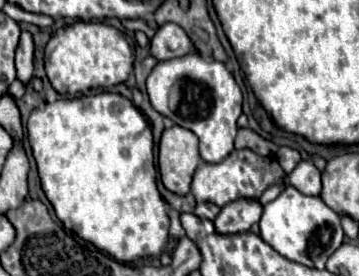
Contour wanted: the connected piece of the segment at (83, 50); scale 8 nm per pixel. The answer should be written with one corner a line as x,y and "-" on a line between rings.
75,21
53,33
45,47
45,71
53,89
61,95
87,93
95,87
113,87
123,83
133,71
135,55
123,33
107,23

